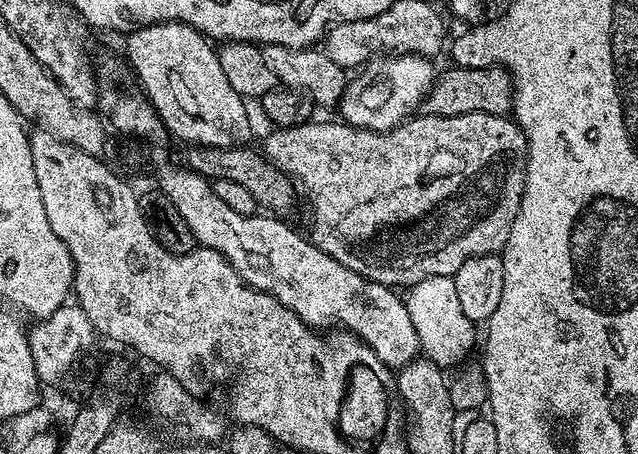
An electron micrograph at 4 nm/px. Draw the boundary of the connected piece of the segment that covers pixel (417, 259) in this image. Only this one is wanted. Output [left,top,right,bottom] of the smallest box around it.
[261,112,527,290]

